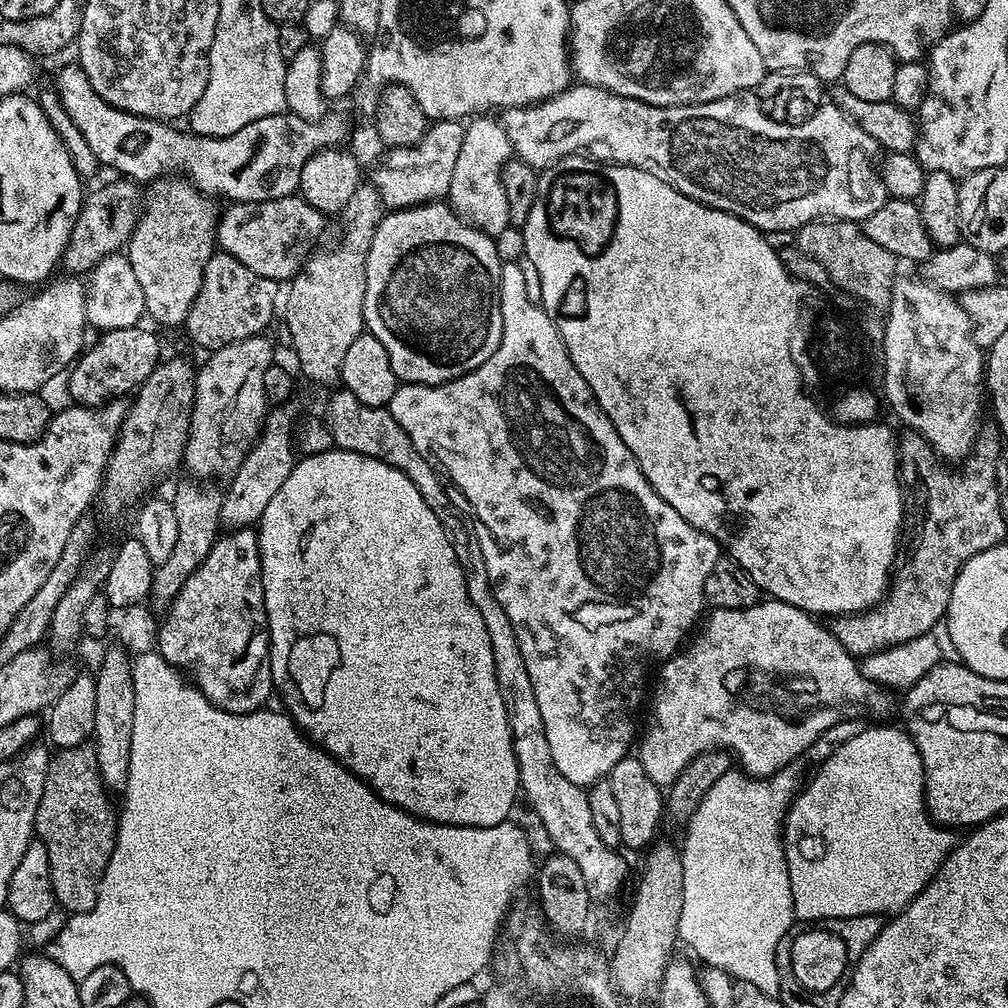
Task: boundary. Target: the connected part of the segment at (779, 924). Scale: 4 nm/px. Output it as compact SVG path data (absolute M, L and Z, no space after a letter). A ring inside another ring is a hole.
M786 767L780 772L767 778L753 778L740 770L729 770L706 790L702 802L698 806L696 813L688 819L686 831L688 831L688 852L686 848L686 936L688 932L688 944L692 947L692 952L703 963L710 968L720 968L726 974L730 974L739 980L750 982L750 986L758 986L762 994L770 994L774 997L780 995L780 971L776 965L776 951L782 942L784 935L792 929L796 920L794 910L794 894L790 890L790 874L786 870L786 854L784 853L784 816L788 812L788 807L796 799L798 783L796 776L792 773L791 767Z

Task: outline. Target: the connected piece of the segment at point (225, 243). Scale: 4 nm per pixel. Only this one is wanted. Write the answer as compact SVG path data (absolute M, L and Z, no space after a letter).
M299 194L257 204L233 203L219 213L216 243L219 251L230 254L242 266L254 270L254 274L288 282L317 247L316 239L324 232L324 220L325 213L307 204Z

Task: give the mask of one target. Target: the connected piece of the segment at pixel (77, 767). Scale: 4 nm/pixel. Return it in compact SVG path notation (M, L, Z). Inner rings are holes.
M95 747L62 748L49 759L42 798L36 807L34 832L46 846L46 854L50 854L50 878L57 905L68 914L88 912L98 898L102 874L116 845L118 827L117 813L112 813L112 804L108 799L110 793L100 777Z

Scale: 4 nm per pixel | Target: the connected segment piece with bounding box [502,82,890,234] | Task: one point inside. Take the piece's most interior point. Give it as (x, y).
(728, 154)

